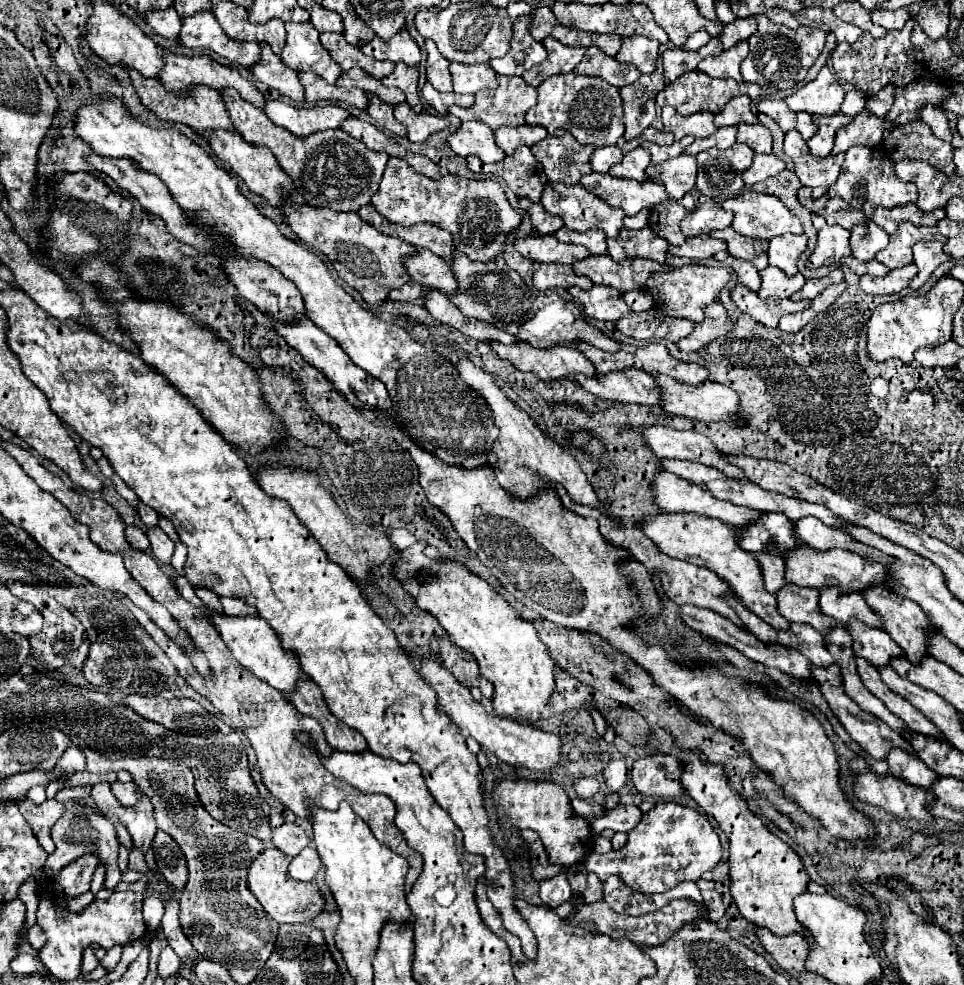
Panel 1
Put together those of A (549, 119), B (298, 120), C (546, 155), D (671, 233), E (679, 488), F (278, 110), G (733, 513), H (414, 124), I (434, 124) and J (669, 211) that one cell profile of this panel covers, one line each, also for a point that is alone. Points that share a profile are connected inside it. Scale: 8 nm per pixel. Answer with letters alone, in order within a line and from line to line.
A
B F
C
D J
E G
H I

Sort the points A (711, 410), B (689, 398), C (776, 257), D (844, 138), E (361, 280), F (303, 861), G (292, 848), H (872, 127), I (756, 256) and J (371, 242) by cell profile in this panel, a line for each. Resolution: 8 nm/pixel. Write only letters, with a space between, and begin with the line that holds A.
A B
C
D H
E J
F
G
I

